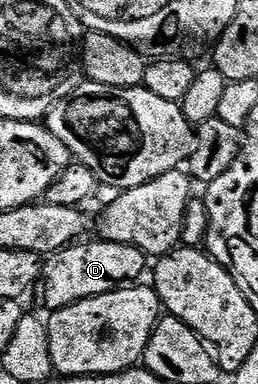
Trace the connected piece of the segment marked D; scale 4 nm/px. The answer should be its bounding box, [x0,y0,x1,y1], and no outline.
[40,241,147,313]

